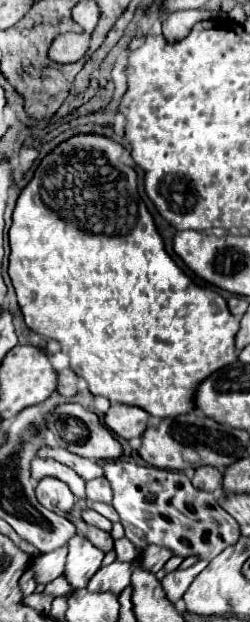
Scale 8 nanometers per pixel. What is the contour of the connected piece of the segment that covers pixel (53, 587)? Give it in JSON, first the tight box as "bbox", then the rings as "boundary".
{"bbox":[45,580,71,596],"boundary":[[[59,580],[59,582],[51,582],[51,584],[45,586],[45,594],[51,594],[51,596],[65,596],[65,594],[69,594],[69,592],[71,592],[69,584],[67,584],[67,582],[61,584],[61,580]]]}

